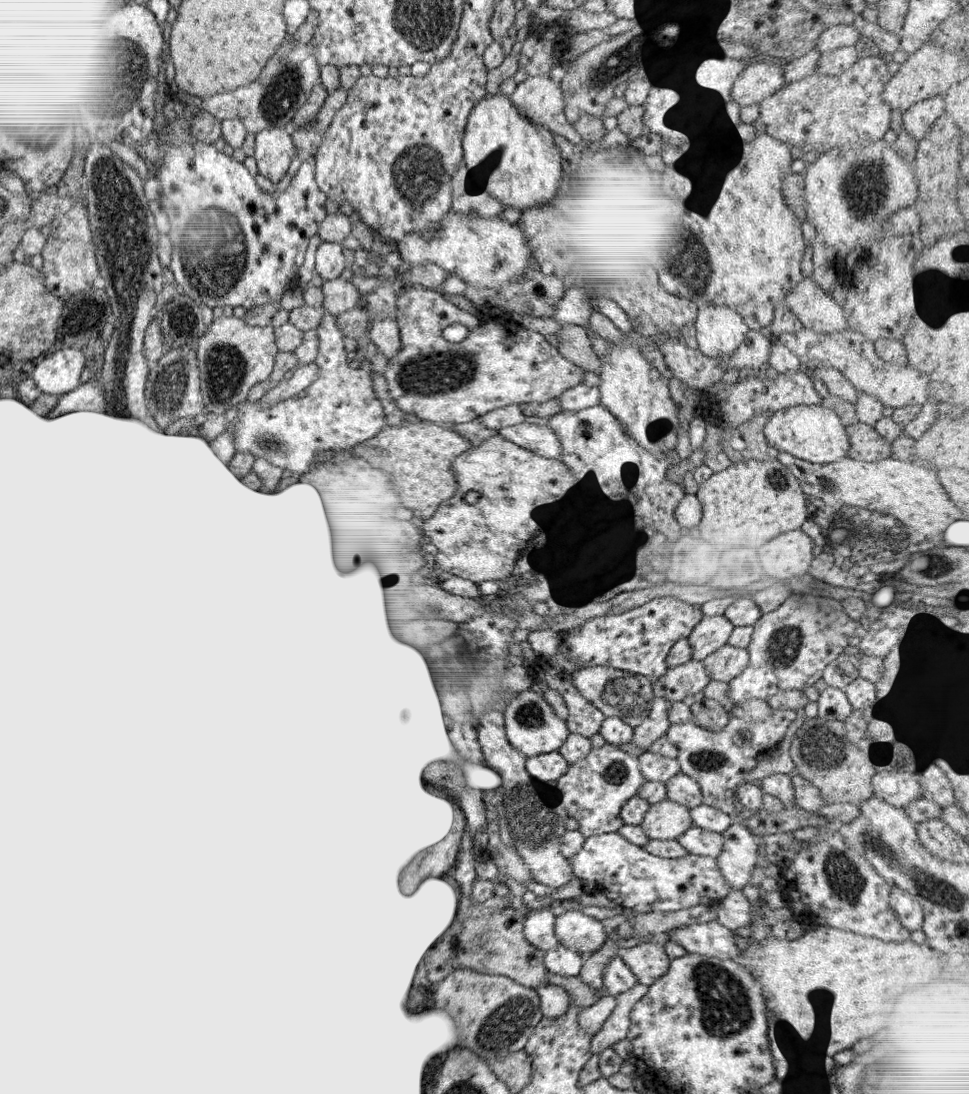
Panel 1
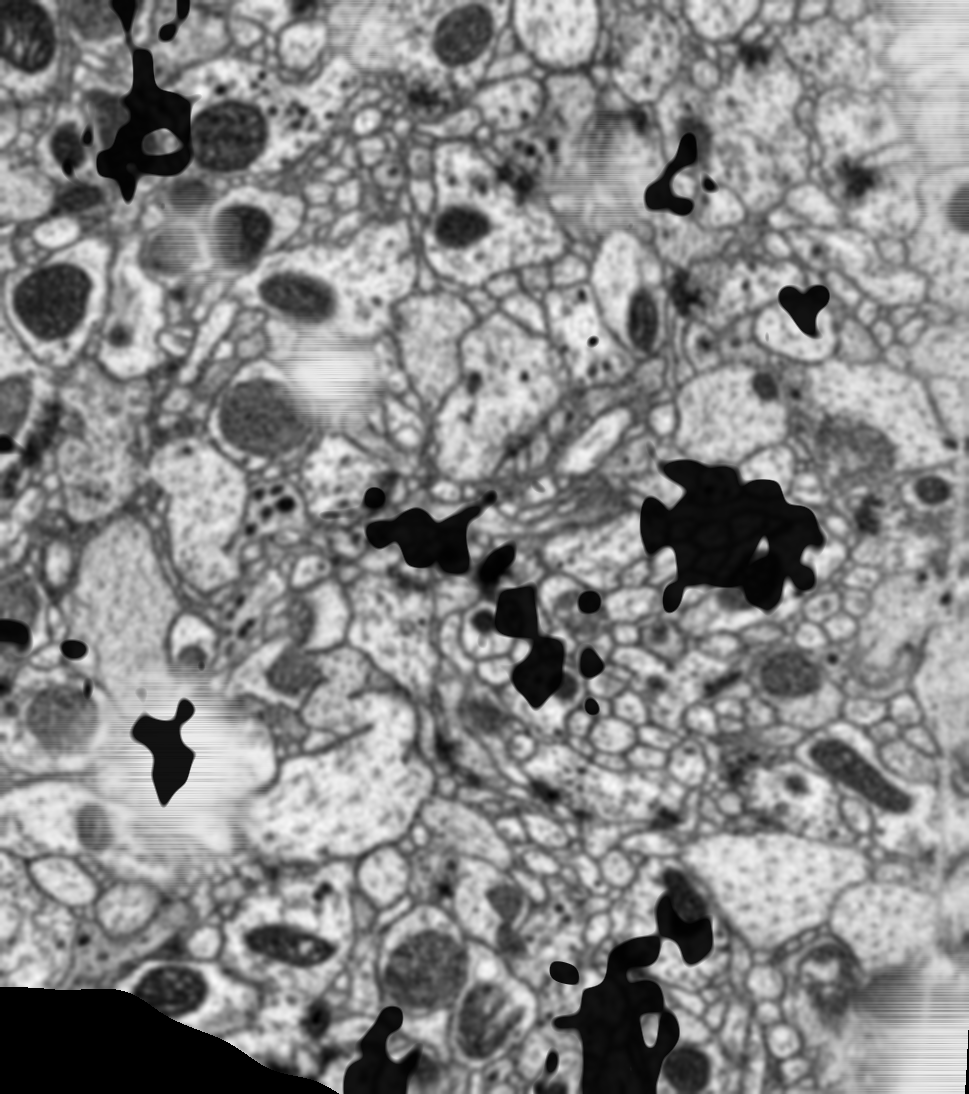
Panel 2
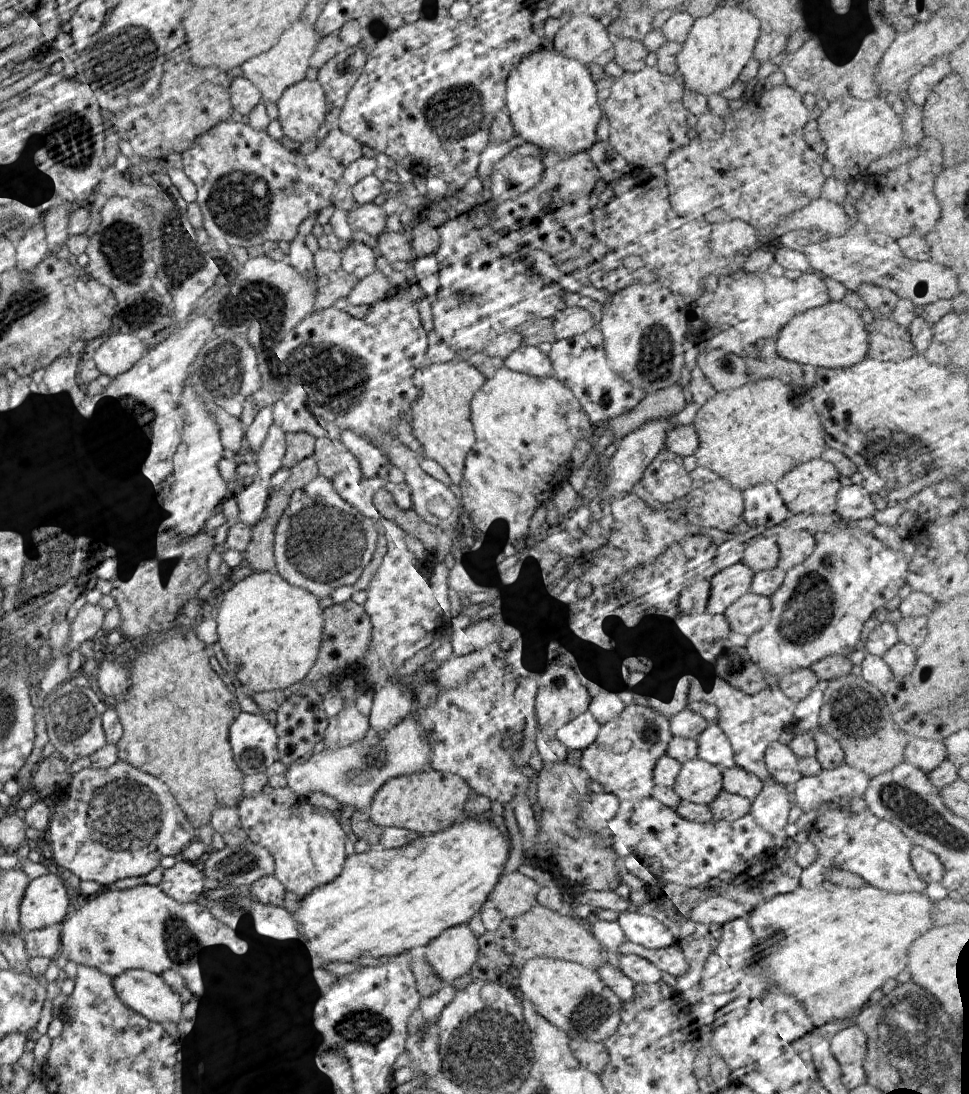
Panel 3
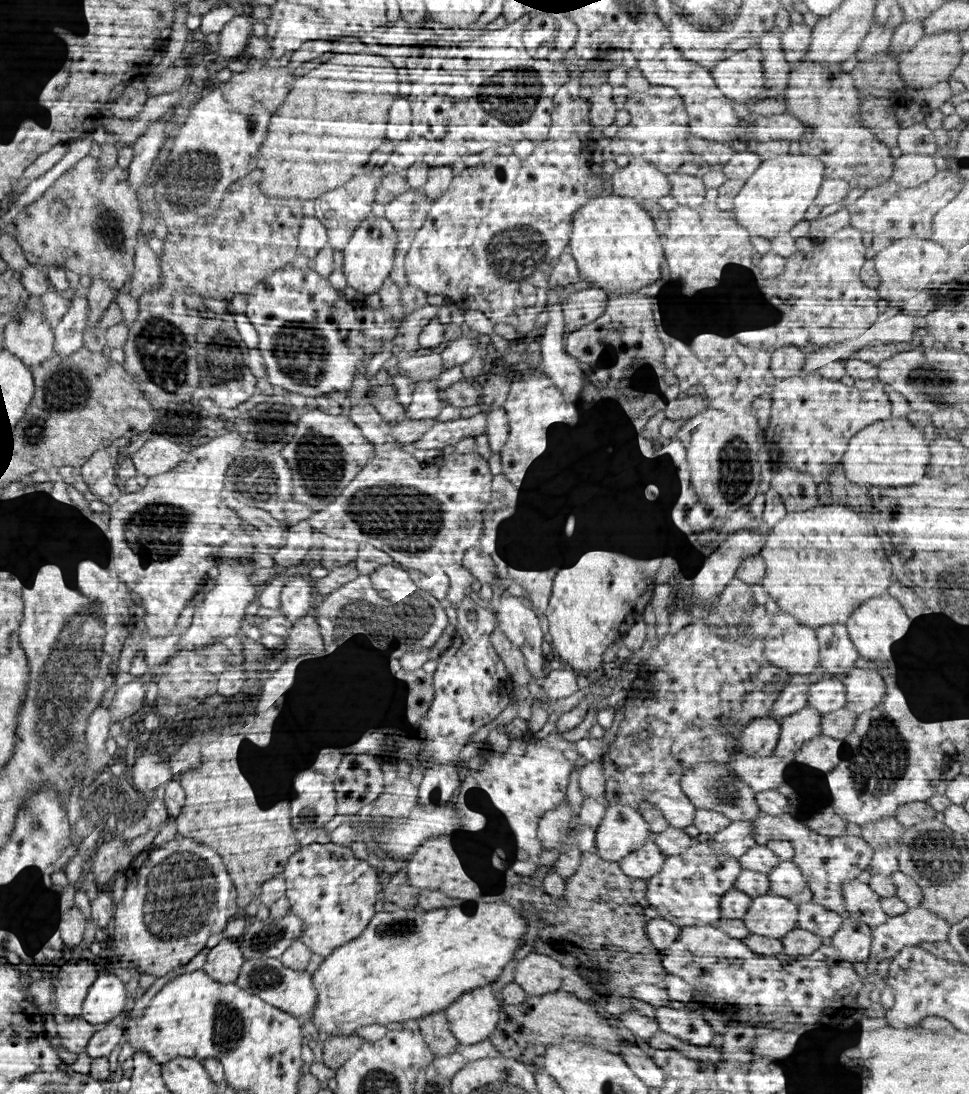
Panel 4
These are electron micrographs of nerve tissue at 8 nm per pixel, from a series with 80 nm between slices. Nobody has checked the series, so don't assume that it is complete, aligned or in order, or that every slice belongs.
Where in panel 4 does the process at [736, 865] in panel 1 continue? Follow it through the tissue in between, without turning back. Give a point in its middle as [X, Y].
[853, 941]

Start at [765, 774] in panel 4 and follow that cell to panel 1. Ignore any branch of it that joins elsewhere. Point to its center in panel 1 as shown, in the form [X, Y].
[679, 682]

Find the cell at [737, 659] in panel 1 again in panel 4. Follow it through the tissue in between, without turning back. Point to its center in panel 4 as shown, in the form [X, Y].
[823, 753]

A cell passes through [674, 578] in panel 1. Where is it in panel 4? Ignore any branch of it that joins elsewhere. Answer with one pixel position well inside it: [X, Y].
[790, 646]

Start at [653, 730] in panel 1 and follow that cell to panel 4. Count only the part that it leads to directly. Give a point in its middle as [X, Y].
[733, 841]

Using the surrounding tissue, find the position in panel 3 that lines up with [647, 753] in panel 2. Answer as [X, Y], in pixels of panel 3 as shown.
[733, 802]

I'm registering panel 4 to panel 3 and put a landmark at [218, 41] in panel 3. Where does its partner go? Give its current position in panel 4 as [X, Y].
[290, 172]

